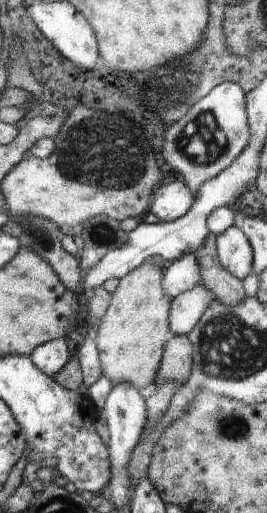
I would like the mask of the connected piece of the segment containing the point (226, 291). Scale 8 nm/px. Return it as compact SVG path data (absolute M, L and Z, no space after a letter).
M210 232L206 241L194 253L202 283L214 294L215 299L226 305L236 305L246 297L243 281L229 274L218 259L215 233Z

